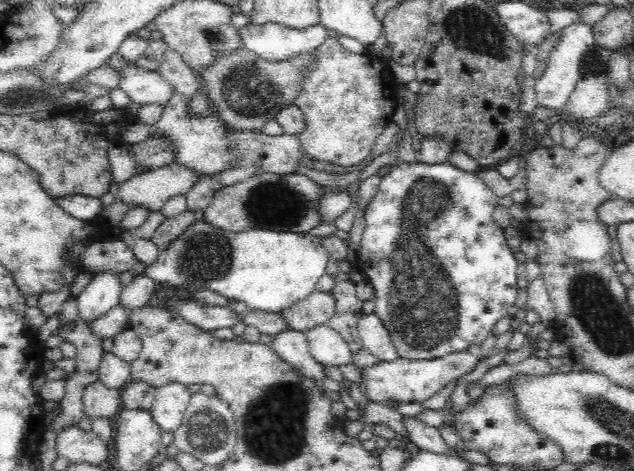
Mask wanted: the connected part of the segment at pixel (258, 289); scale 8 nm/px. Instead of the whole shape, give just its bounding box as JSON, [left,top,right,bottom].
[143,221,328,313]

